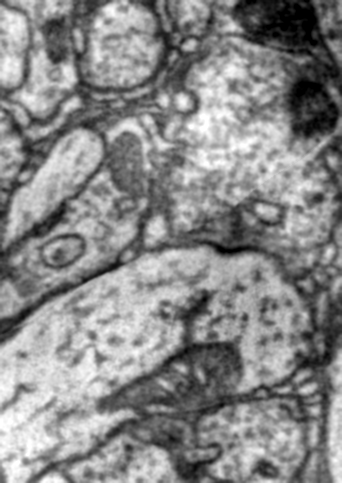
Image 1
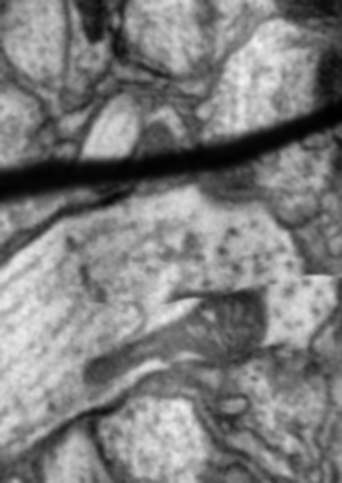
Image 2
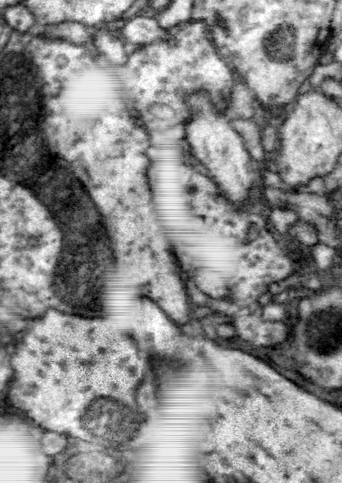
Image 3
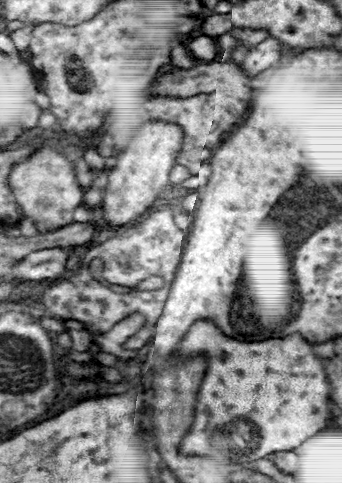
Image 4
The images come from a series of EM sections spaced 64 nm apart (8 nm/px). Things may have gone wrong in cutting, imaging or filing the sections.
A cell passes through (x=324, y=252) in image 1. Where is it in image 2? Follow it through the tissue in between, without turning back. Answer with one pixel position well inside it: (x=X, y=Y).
(x=331, y=201)

